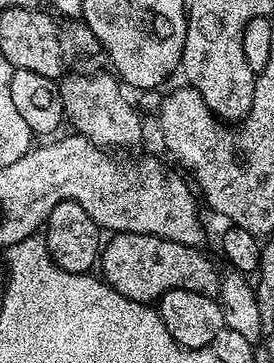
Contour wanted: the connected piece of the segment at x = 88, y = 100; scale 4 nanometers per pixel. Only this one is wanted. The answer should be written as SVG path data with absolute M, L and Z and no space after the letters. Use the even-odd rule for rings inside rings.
M90 71L87 75L63 74L56 90L62 99L62 113L67 124L71 123L77 134L90 139L103 149L134 147L142 139L142 119L134 107L122 96L124 87L113 74Z

